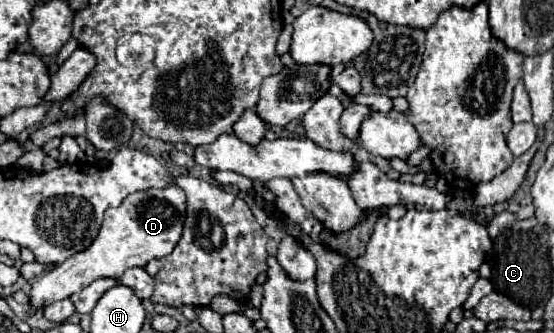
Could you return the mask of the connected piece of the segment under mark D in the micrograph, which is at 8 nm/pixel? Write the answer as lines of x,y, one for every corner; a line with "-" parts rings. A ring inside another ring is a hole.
171,184
167,188
149,188
143,192
129,194
117,208
105,210
105,220
93,244
85,248
85,252
77,252
63,264
55,266
53,270
45,272
43,276
31,282
29,316
45,306
69,298
75,292
81,292
97,278
121,278
127,268
145,266
153,258
165,258
181,238
183,222
185,222
185,192

